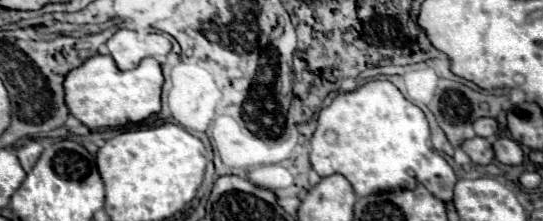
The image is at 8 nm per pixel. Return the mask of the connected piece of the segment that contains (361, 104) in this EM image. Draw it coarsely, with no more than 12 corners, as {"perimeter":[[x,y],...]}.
{"perimeter":[[387,79],[321,109],[309,161],[357,197],[455,171],[423,111]]}

